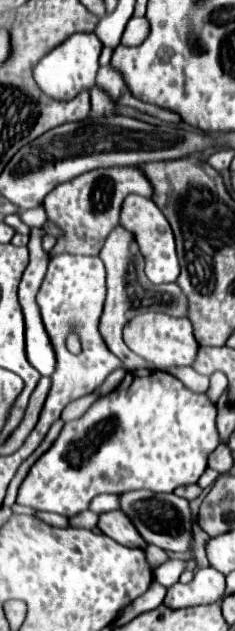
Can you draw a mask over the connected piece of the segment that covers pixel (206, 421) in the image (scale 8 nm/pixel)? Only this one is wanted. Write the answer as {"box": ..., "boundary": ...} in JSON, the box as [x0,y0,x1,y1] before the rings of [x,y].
{"box":[16,369,218,517],"boundary":[[[138,369],[130,371],[124,381],[76,421],[68,421],[56,443],[32,465],[28,477],[18,489],[16,503],[36,511],[52,511],[64,517],[74,517],[88,509],[88,503],[100,493],[124,493],[132,489],[148,489],[156,493],[172,493],[180,485],[190,485],[200,479],[206,469],[206,457],[218,447],[216,407],[206,395],[192,393],[164,371]]]}

